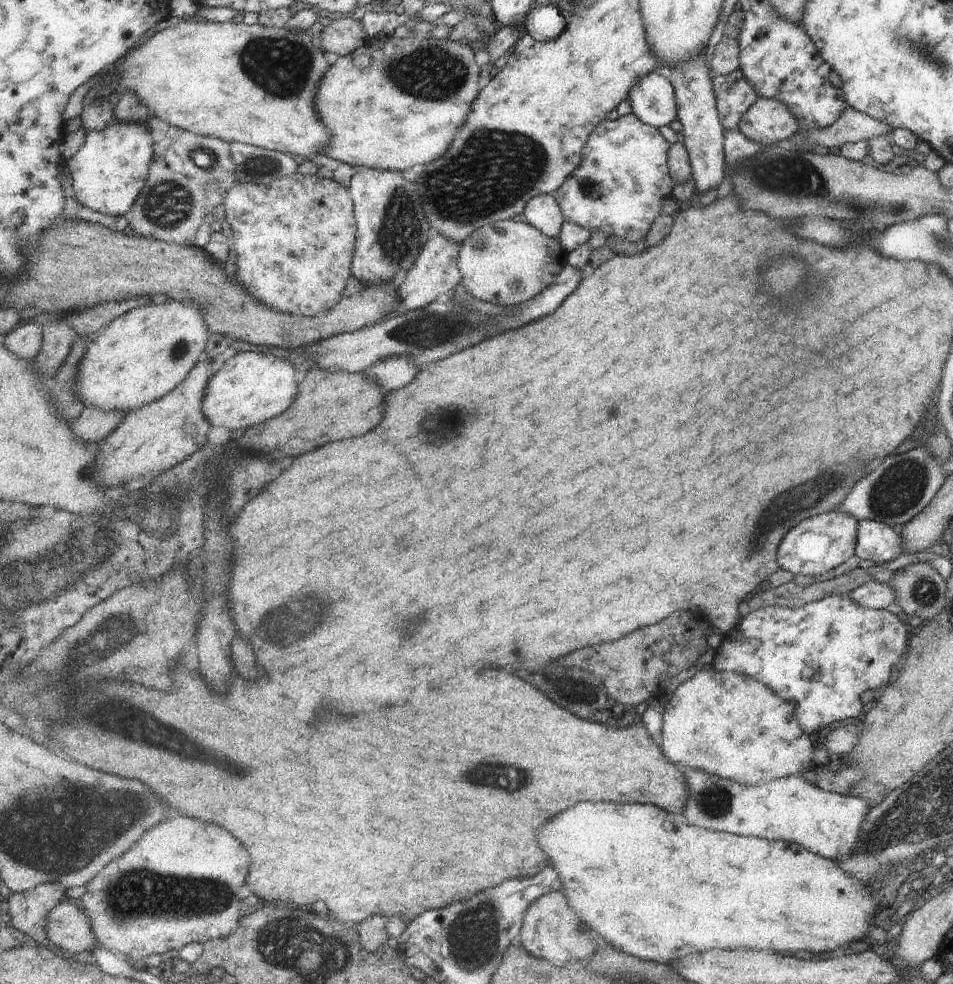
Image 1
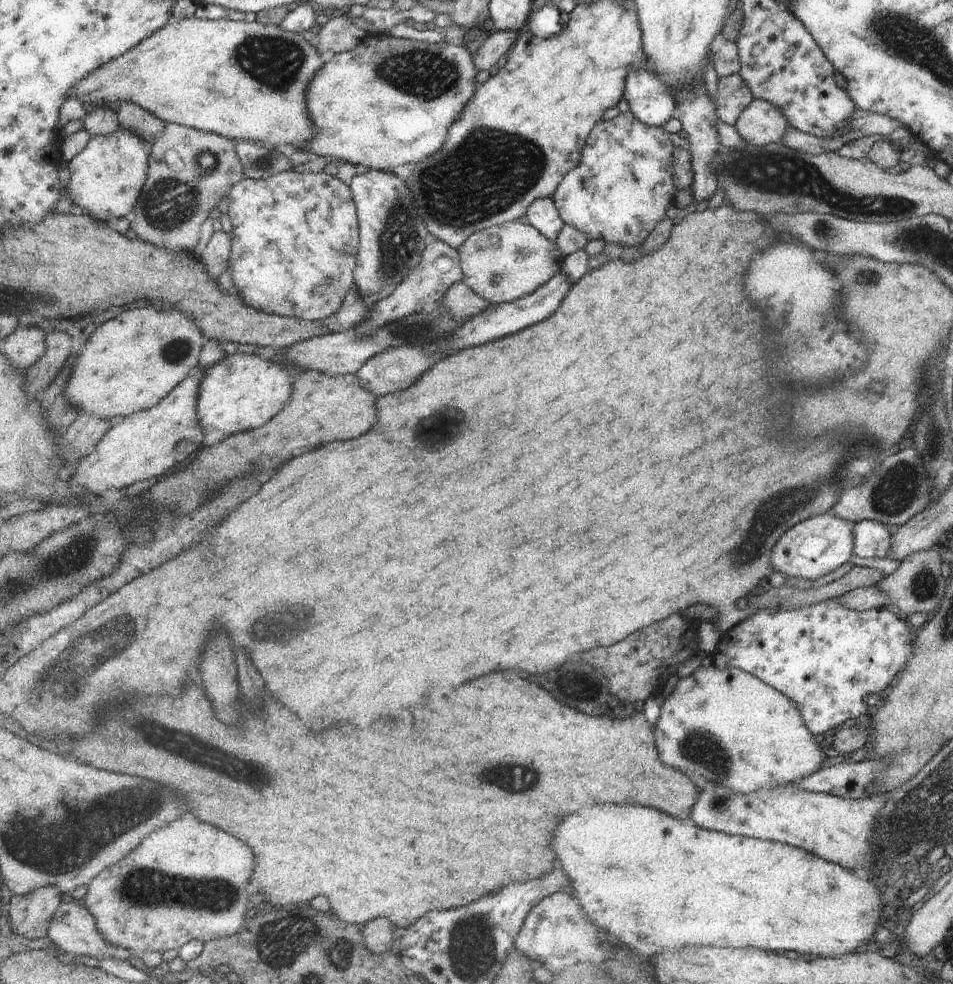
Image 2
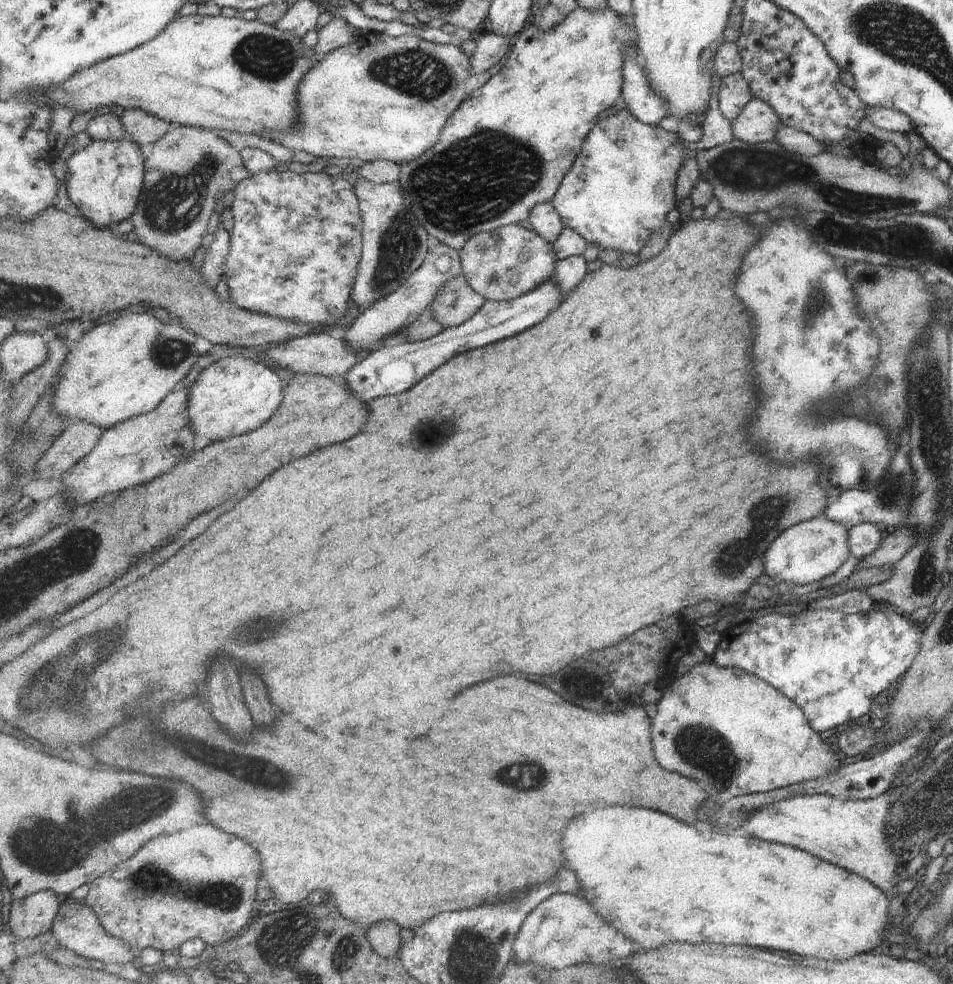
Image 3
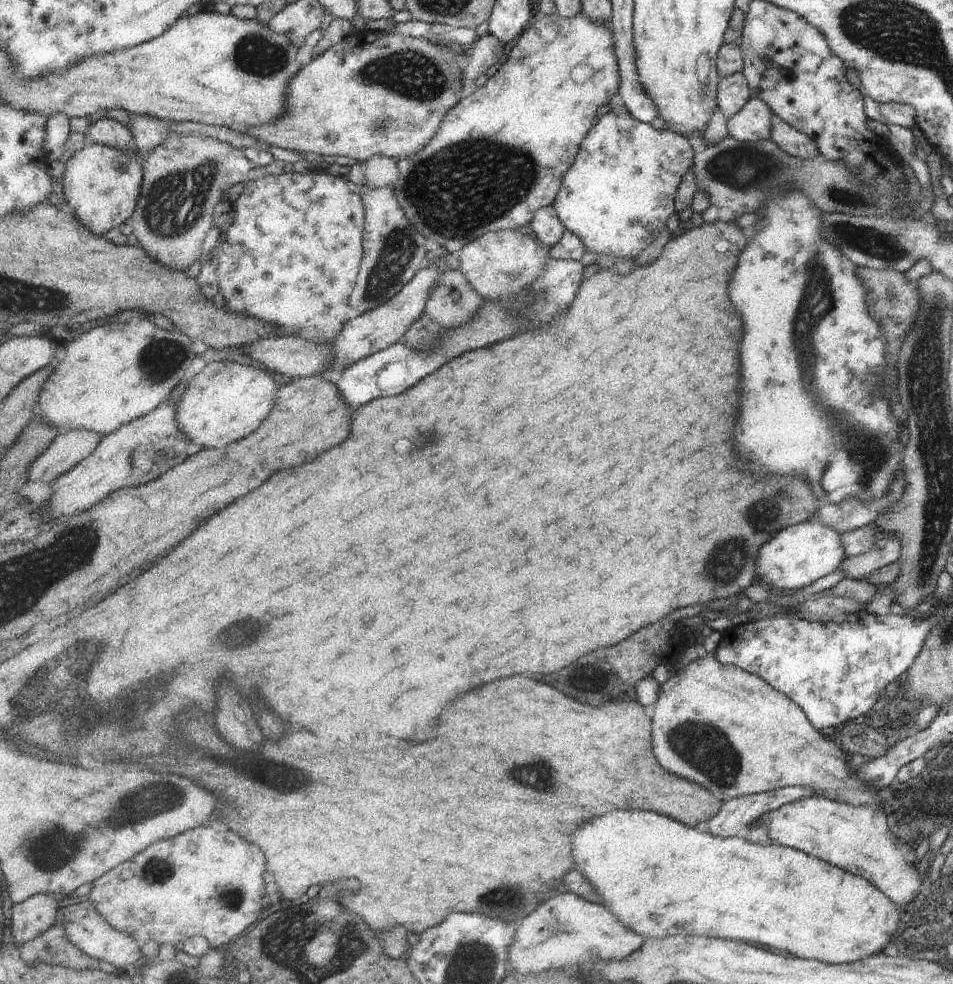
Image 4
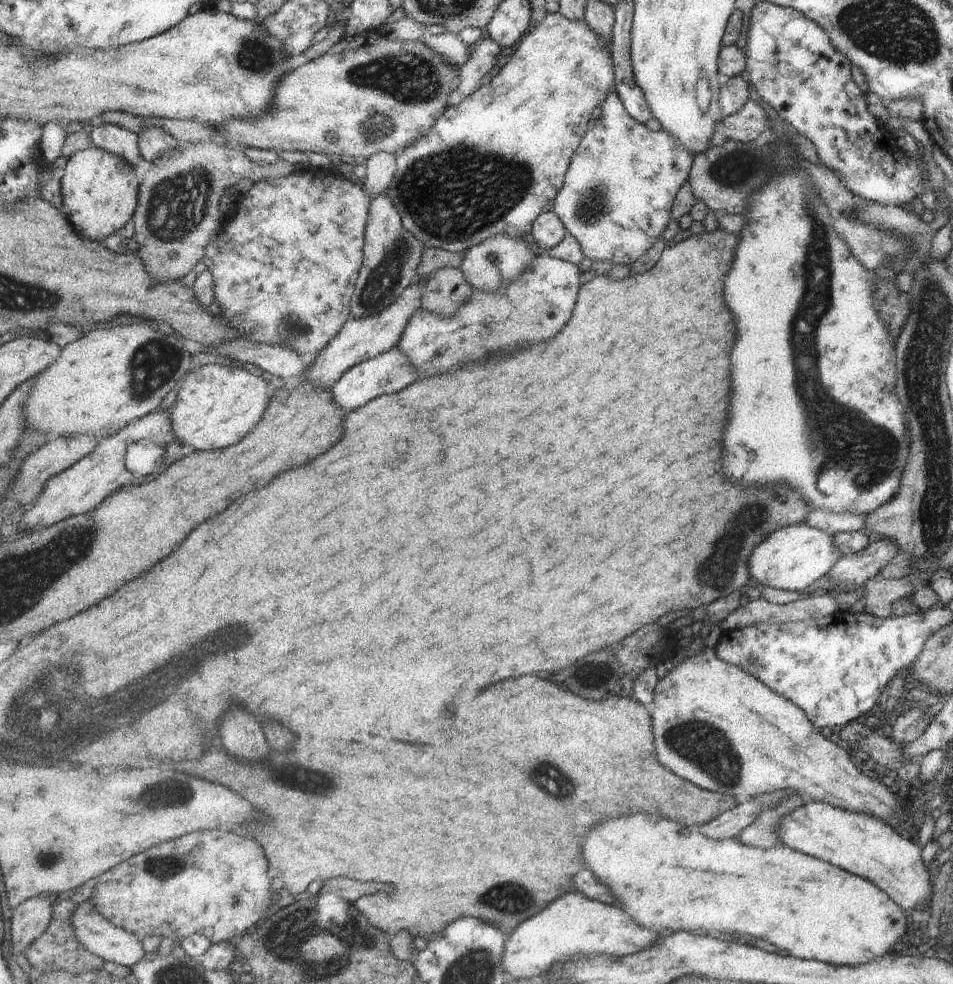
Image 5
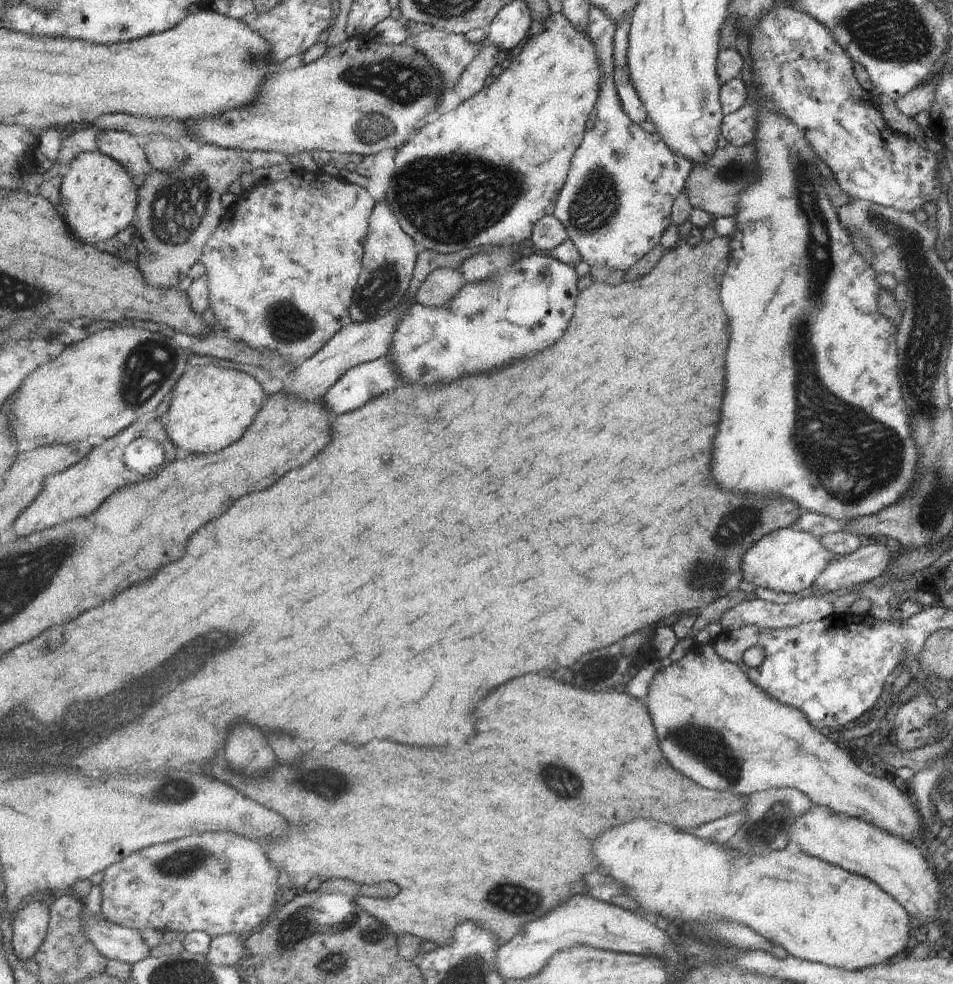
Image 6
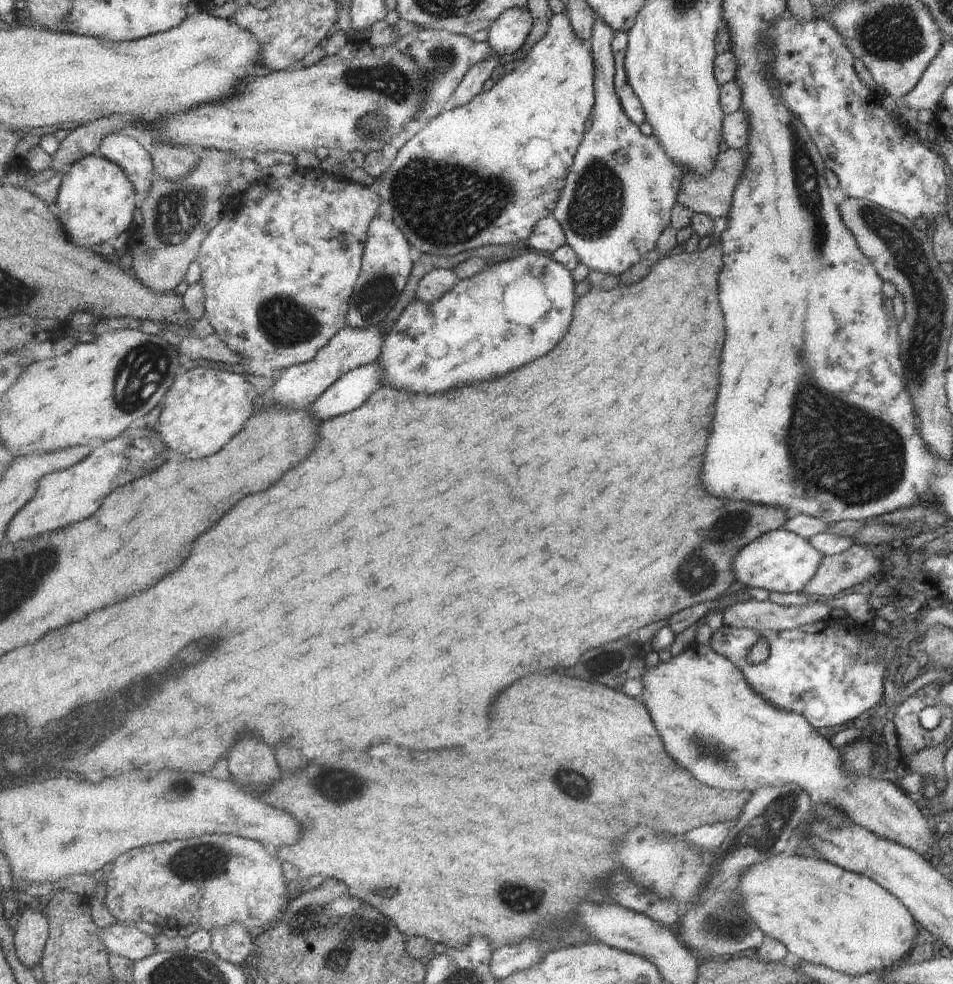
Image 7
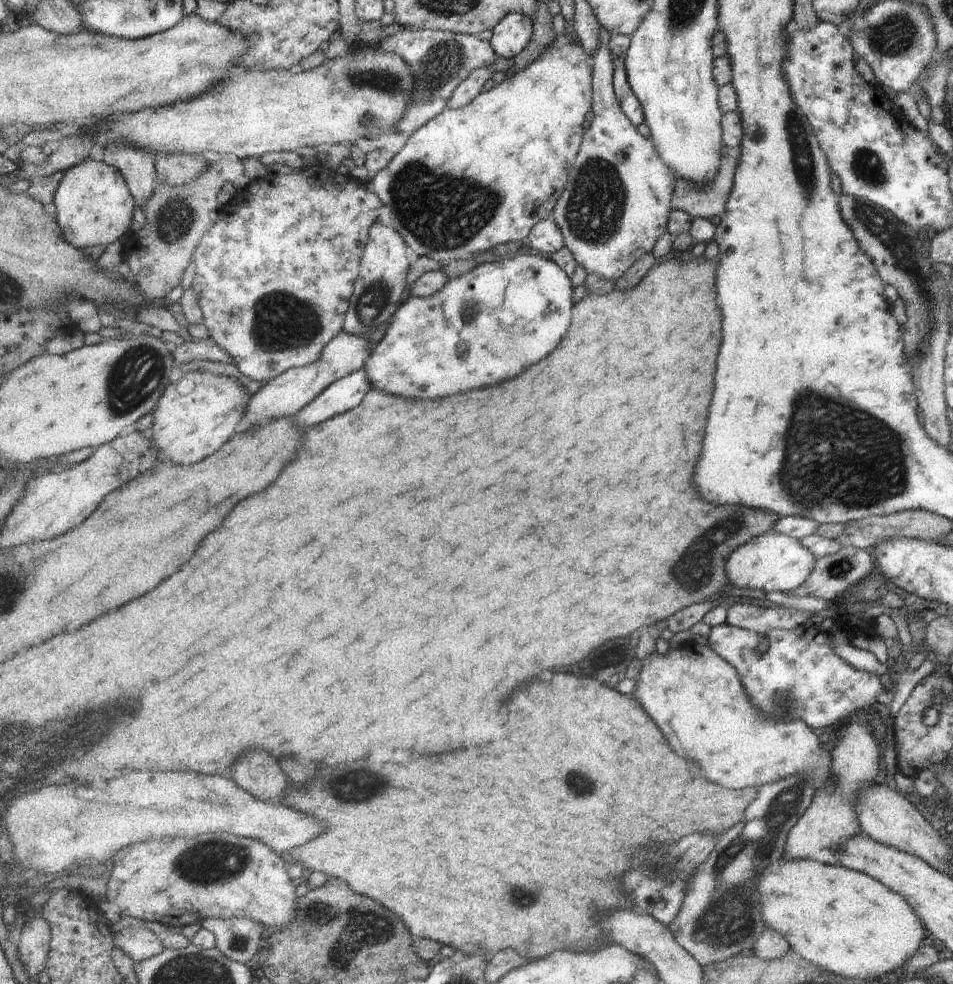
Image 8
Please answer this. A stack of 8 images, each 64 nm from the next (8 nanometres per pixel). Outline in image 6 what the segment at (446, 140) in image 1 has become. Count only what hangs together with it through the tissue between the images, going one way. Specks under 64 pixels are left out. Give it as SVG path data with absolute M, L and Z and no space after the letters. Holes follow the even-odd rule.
M370 36L364 39L354 37L335 45L314 63L267 76L253 104L227 110L215 118L197 118L187 126L190 138L201 142L201 145L214 144L249 152L275 151L285 155L325 150L364 157L406 145L413 133L418 131L417 124L423 118L433 118L435 108L443 99L443 92L445 84L439 70L417 48L405 43L397 46L379 44Z

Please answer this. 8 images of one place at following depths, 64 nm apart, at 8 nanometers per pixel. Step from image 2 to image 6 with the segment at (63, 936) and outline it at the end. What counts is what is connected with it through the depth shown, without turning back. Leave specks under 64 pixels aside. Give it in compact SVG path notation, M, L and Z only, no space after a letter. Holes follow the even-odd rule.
M89 911L83 912L83 926L87 938L107 956L134 965L149 957L151 948L135 928L121 926L109 919L95 918Z

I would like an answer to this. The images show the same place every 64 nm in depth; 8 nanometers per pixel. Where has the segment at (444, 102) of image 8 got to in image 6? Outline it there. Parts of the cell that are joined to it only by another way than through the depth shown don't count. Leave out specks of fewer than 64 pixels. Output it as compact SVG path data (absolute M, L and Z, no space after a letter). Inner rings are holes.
M421 28L419 33L405 40L405 44L417 48L439 70L445 91L455 90L461 74L475 58L479 58L484 43L475 44L465 35L435 28Z

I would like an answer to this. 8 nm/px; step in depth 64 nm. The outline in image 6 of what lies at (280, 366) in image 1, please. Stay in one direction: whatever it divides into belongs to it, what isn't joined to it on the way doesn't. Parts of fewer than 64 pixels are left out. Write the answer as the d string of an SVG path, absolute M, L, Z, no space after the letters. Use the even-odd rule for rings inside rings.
M201 365L183 374L172 394L162 423L175 448L186 456L213 454L241 440L268 397L253 376L212 365Z

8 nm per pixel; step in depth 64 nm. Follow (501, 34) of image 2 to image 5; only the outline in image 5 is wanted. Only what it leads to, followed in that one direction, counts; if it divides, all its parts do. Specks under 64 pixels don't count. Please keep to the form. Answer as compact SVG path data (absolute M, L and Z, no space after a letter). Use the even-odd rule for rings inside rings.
M490 36L481 39L472 49L471 58L461 66L457 88L464 96L473 96L481 85L485 74L497 64L504 48Z

